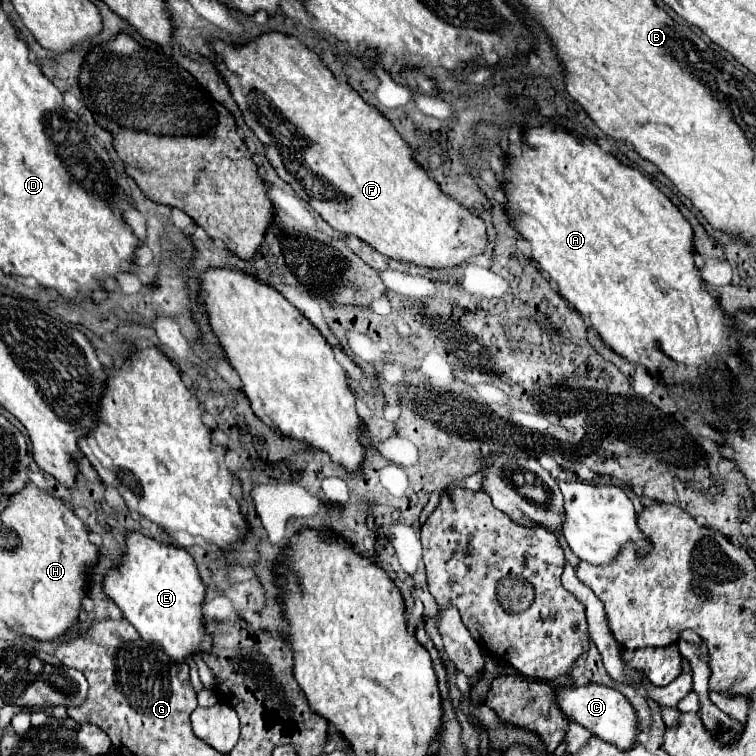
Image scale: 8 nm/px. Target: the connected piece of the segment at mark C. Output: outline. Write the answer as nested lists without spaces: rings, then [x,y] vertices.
[[[587,684],[587,686],[577,686],[577,688],[561,688],[557,690],[557,704],[559,708],[573,720],[591,730],[595,736],[601,740],[615,744],[619,750],[627,752],[639,744],[639,720],[637,712],[631,706],[631,702],[617,690],[601,686],[601,684]]]

